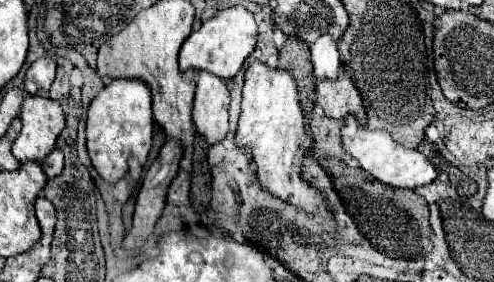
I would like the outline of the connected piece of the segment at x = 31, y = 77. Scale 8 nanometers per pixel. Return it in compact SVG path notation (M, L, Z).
M49 57L37 59L25 75L25 91L31 95L47 95L53 79L55 79L55 61Z

